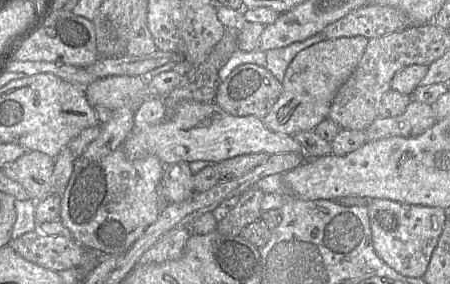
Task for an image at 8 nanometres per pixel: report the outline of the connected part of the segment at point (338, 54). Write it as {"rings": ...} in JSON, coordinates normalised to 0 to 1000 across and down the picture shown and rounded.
{"rings":[[[807,127],[722,137],[667,180],[636,243],[618,352],[582,419],[589,447],[638,475],[698,458],[729,412],[747,327],[796,232],[818,144]]]}

